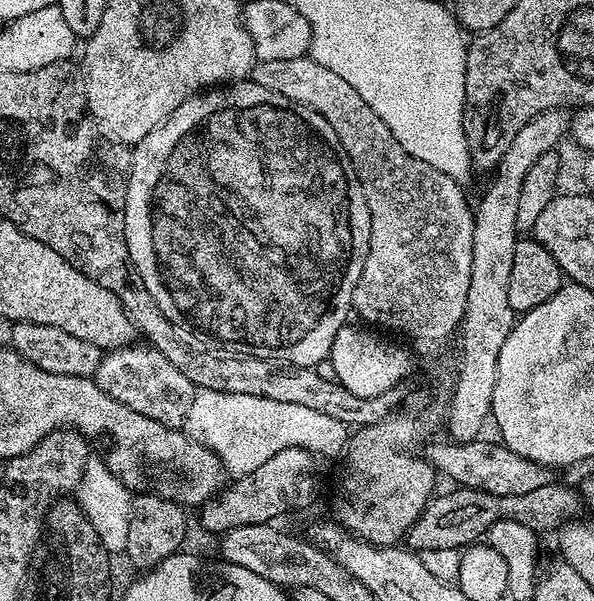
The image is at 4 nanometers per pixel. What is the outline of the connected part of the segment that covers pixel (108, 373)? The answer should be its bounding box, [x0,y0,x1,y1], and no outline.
[96,342,195,429]

